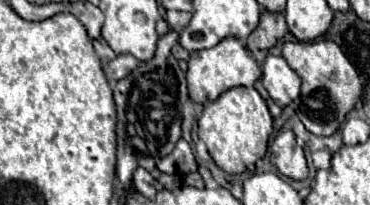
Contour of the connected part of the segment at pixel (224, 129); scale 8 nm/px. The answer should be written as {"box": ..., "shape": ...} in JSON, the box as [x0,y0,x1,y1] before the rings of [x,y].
{"box":[198,86,272,174],"shape":[[[238,86],[222,92],[216,100],[208,102],[198,118],[198,138],[204,140],[212,160],[228,174],[246,172],[248,164],[254,164],[266,154],[268,136],[272,134],[272,116],[264,98],[254,86]]]}

